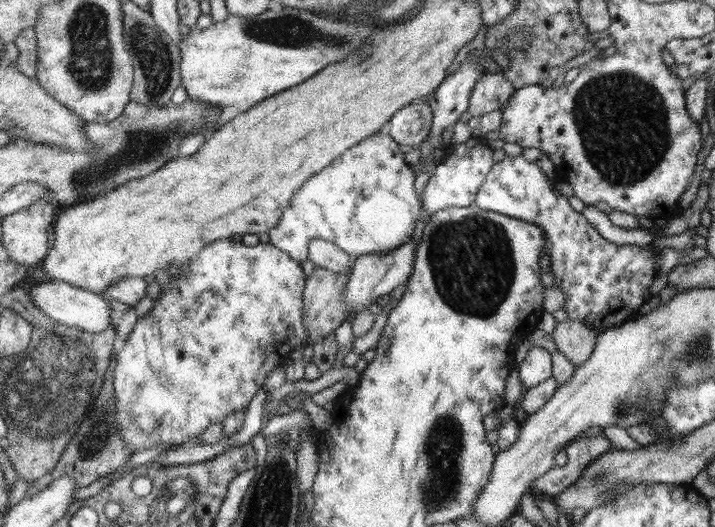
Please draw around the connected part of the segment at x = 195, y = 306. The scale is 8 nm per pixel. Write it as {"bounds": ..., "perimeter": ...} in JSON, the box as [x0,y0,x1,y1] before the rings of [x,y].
{"bounds":[113,239,307,452],"perimeter":[[[230,239],[213,240],[202,248],[200,252],[188,263],[179,266],[180,274],[171,276],[170,284],[162,286],[162,292],[154,301],[154,308],[138,319],[134,330],[130,332],[124,348],[116,356],[116,368],[113,372],[113,387],[115,396],[115,424],[120,429],[123,440],[133,448],[133,452],[140,452],[153,448],[159,444],[178,444],[193,441],[201,436],[210,425],[223,423],[231,412],[246,412],[250,401],[258,391],[263,388],[268,372],[287,360],[290,354],[302,346],[307,346],[306,328],[302,324],[303,293],[307,276],[302,267],[290,258],[286,252],[276,248],[273,244],[258,243],[256,246],[247,246],[241,242]]]}

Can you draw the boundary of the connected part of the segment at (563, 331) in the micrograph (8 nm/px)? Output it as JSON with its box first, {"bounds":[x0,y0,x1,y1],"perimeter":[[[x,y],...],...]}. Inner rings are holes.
{"bounds":[551,319,598,366],"perimeter":[[[568,319],[558,322],[551,335],[556,349],[574,366],[584,364],[592,356],[597,337],[598,331],[592,325]]]}

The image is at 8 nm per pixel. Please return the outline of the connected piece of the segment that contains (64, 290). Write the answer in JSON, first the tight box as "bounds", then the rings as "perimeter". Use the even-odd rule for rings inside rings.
{"bounds":[28,279,118,334],"perimeter":[[[51,279],[40,282],[28,290],[28,295],[30,295],[32,303],[46,314],[46,317],[50,317],[56,323],[66,324],[66,327],[78,328],[82,332],[100,334],[108,328],[115,328],[118,321],[107,298],[79,287],[70,286],[66,282],[56,282]]]}

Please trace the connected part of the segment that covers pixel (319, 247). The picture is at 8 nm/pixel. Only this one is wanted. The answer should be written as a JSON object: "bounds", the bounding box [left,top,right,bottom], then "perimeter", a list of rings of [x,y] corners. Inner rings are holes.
{"bounds":[308,238,354,273],"perimeter":[[[313,238],[308,242],[308,258],[316,267],[339,273],[351,268],[354,257],[327,240]]]}

